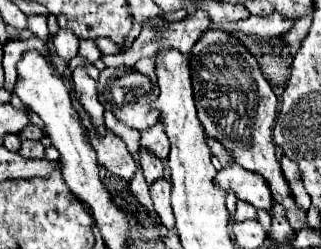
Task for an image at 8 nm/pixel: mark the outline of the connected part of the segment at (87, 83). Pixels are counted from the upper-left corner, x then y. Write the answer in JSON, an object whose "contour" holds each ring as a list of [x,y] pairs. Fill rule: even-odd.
{"contour":[[[80,66],[74,68],[72,78],[74,78],[74,84],[76,84],[76,94],[80,98],[80,104],[90,114],[90,118],[96,124],[96,130],[100,132],[100,136],[104,136],[104,106],[98,102],[96,82]]]}

